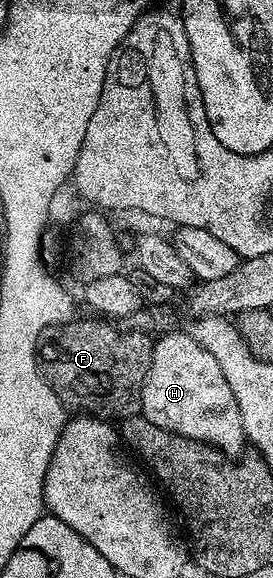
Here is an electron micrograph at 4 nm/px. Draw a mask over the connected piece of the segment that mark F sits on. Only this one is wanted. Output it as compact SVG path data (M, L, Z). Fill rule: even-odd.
M75 318L43 330L38 342L38 370L63 408L121 422L142 411L142 387L152 366L154 340L149 332L127 330L105 318L93 319Z

